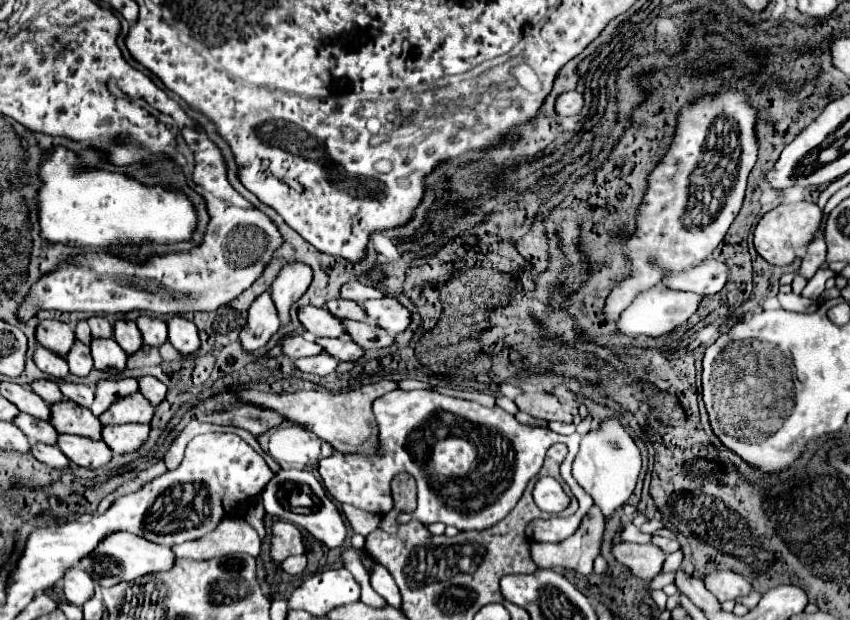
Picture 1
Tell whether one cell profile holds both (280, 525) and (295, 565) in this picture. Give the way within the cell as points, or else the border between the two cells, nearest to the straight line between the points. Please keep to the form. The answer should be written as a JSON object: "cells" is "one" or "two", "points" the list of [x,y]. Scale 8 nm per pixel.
{"cells":"two","points":[[281,570],[281,564],[287,558],[290,558],[291,556],[303,555],[304,553],[306,553]]}

